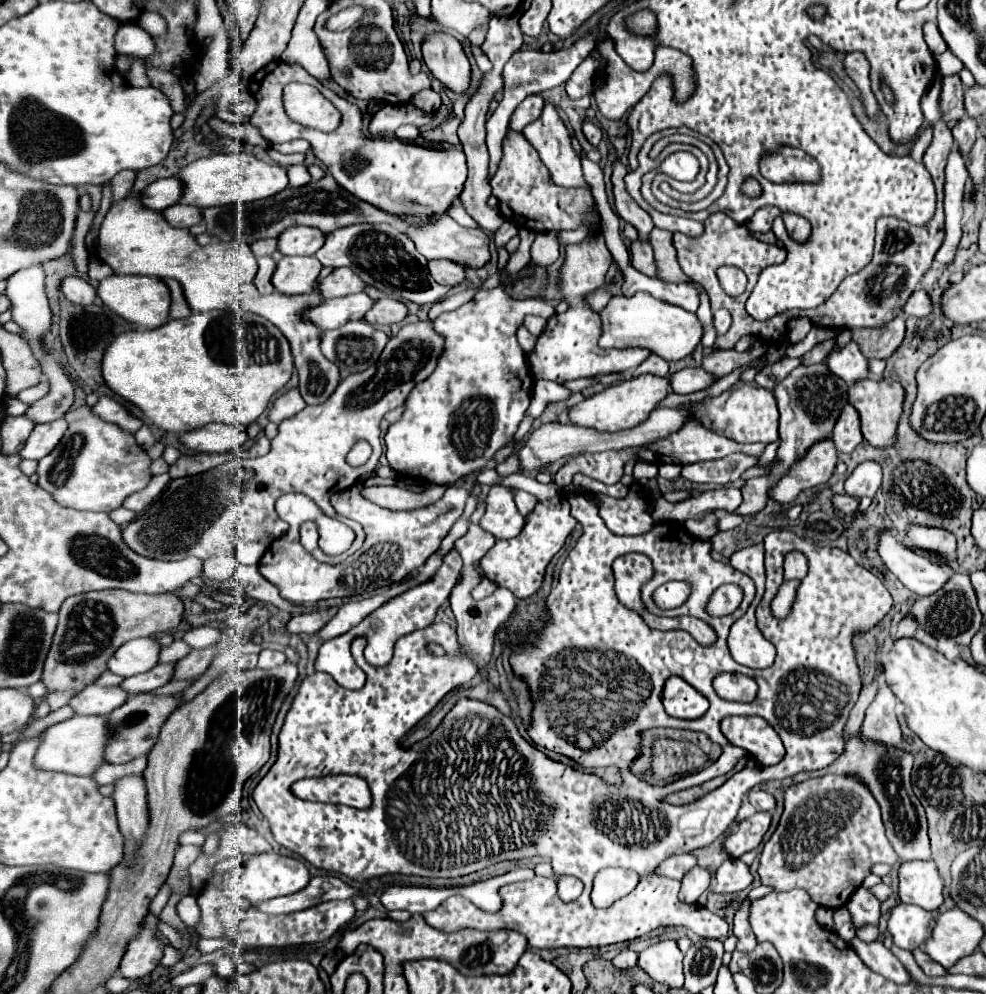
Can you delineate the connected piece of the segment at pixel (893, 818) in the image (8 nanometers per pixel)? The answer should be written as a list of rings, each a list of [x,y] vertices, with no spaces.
[[[858,731],[846,745],[844,755],[840,755],[832,765],[820,769],[820,771],[810,771],[810,773],[798,773],[794,781],[806,781],[808,777],[818,777],[826,773],[836,773],[836,775],[850,775],[854,779],[860,779],[868,791],[872,791],[874,799],[880,805],[882,811],[882,821],[886,827],[886,835],[898,853],[900,861],[912,861],[912,859],[930,859],[930,843],[926,835],[926,815],[922,803],[916,799],[910,783],[910,773],[912,773],[912,763],[914,757],[912,753],[900,749],[900,747],[888,747],[880,741],[868,741],[862,739],[862,731]]]

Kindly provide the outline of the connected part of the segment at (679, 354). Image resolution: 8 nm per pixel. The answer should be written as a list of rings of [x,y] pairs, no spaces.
[[[638,291],[632,297],[614,295],[600,311],[600,319],[600,347],[648,347],[652,353],[664,357],[666,361],[684,359],[696,349],[702,339],[702,327],[694,313],[664,303],[662,299],[656,299],[644,291]]]

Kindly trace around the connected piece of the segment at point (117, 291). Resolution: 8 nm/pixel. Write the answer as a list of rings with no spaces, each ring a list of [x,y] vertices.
[[[110,275],[100,281],[98,297],[116,315],[120,315],[126,321],[138,323],[144,329],[156,329],[168,321],[170,291],[168,291],[166,283],[158,277],[152,277],[152,275]]]

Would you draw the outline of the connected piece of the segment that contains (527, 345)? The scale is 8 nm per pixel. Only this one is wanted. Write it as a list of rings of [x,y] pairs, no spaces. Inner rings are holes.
[[[524,325],[518,329],[518,343],[520,343],[520,347],[526,351],[526,353],[530,353],[532,349],[534,349],[534,345],[536,345],[536,337],[534,335],[530,335],[526,329],[524,329]]]

